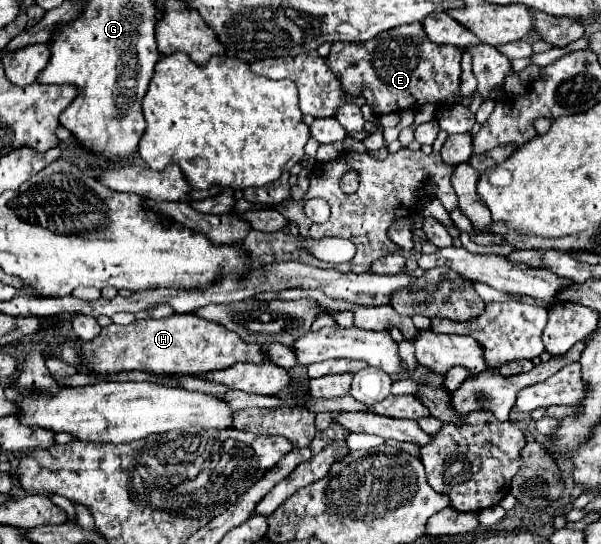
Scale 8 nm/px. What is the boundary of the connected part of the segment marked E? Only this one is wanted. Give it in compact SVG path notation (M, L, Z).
M413 23L413 25L399 25L395 29L387 29L385 33L379 33L377 37L365 43L333 43L327 61L349 95L353 97L363 95L367 99L367 105L373 109L373 113L385 115L385 113L415 109L415 105L425 105L425 103L437 103L437 105L455 103L455 91L461 83L459 79L461 55L463 51L453 45L435 45L425 35L421 23Z

